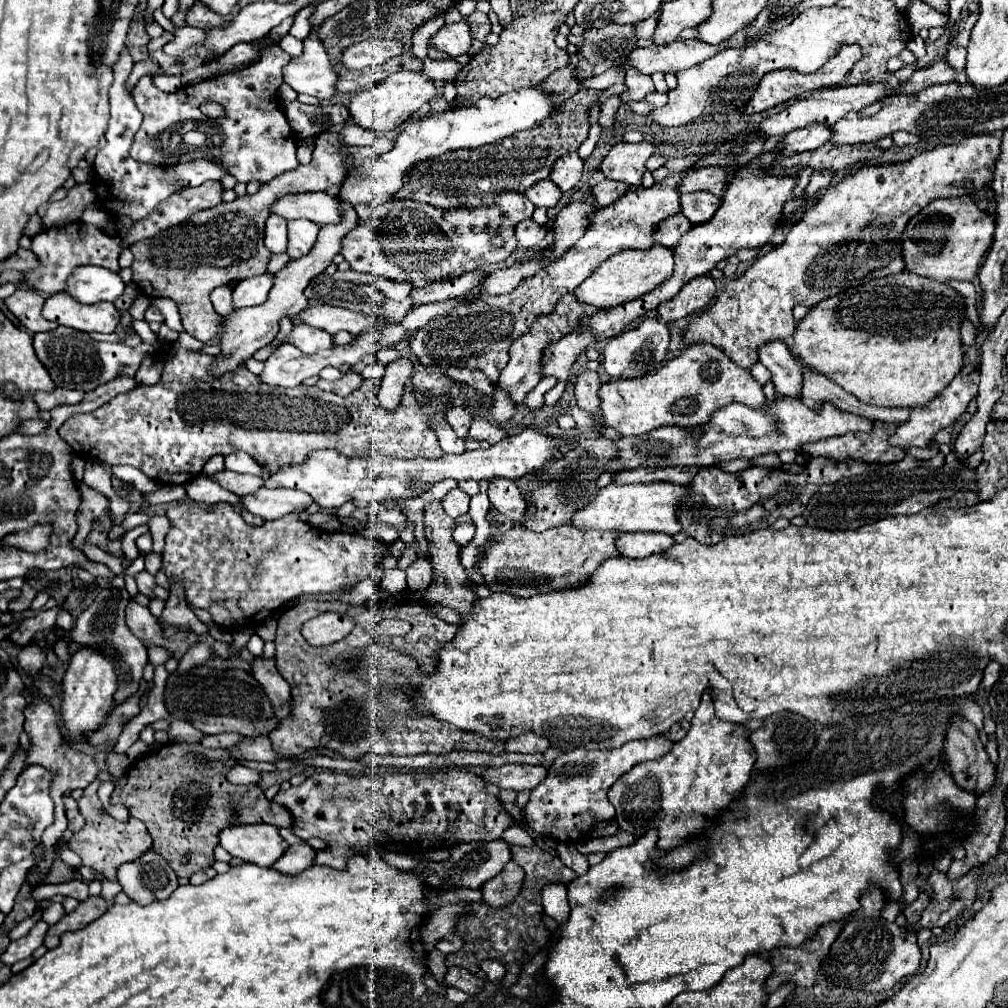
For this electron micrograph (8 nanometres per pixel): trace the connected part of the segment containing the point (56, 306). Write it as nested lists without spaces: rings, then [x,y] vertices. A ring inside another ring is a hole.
[[[64,292],[46,298],[42,316],[60,326],[68,326],[80,332],[104,332],[104,334],[114,332],[120,320],[120,314],[112,302],[98,302],[92,306],[84,306],[78,304],[76,300],[70,300],[70,296],[66,296]]]

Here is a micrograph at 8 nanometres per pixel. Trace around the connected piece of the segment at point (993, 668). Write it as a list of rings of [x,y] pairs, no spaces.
[[[990,662],[990,664],[986,666],[986,670],[984,670],[984,680],[982,680],[982,684],[984,684],[986,688],[994,686],[994,682],[998,680],[998,672],[1000,672],[1000,664],[998,664],[998,662]]]

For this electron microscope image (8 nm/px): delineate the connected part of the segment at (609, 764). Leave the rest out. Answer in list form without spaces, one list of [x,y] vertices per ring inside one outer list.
[[[652,736],[650,740],[632,740],[612,750],[574,748],[564,752],[548,768],[546,780],[532,790],[530,802],[524,808],[524,816],[528,818],[526,828],[536,834],[552,834],[560,842],[580,840],[594,824],[615,819],[615,808],[606,800],[608,788],[632,766],[660,758],[668,754],[670,748],[672,742],[666,736]]]

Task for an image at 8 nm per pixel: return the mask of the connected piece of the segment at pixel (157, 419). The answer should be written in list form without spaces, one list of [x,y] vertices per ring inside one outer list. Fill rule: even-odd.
[[[180,348],[180,350],[176,350],[174,358],[166,362],[164,372],[162,372],[162,378],[160,378],[158,384],[154,384],[154,386],[138,386],[138,388],[134,388],[134,390],[130,390],[130,392],[126,392],[126,394],[118,394],[116,398],[112,398],[112,400],[106,402],[106,404],[102,404],[98,410],[94,410],[94,412],[90,412],[90,414],[74,414],[74,416],[70,416],[70,418],[58,428],[58,434],[60,434],[60,436],[72,446],[72,450],[74,450],[76,454],[80,454],[80,456],[84,456],[84,454],[86,454],[86,456],[92,456],[92,458],[98,458],[98,460],[102,460],[102,462],[106,462],[106,464],[110,464],[110,466],[116,466],[116,464],[134,466],[134,468],[138,468],[140,472],[144,472],[146,476],[150,476],[152,480],[158,480],[158,482],[162,482],[162,484],[184,484],[188,478],[194,478],[194,476],[198,476],[198,474],[202,472],[202,468],[204,468],[204,464],[206,464],[206,460],[208,460],[210,456],[214,456],[214,454],[226,456],[226,454],[232,454],[232,452],[236,452],[236,450],[242,450],[242,452],[250,454],[250,456],[252,456],[254,460],[258,460],[258,462],[266,462],[266,464],[270,466],[270,472],[276,472],[276,468],[282,466],[282,464],[298,464],[298,462],[304,460],[304,454],[306,454],[306,452],[310,452],[310,450],[324,450],[324,448],[332,448],[332,450],[344,452],[344,454],[348,454],[348,456],[350,456],[350,454],[368,456],[368,454],[374,452],[374,450],[378,450],[378,452],[382,452],[382,454],[388,454],[388,456],[396,456],[396,458],[418,458],[418,456],[436,458],[436,456],[442,456],[442,454],[436,454],[436,434],[432,432],[430,422],[436,418],[436,412],[438,412],[438,416],[444,418],[444,416],[448,414],[448,410],[454,408],[454,404],[452,404],[450,396],[446,396],[446,394],[436,396],[436,394],[432,394],[432,392],[414,388],[412,380],[406,382],[400,404],[398,404],[392,412],[386,412],[386,410],[380,406],[380,402],[378,402],[380,380],[376,380],[376,382],[374,382],[374,380],[364,380],[362,386],[360,386],[354,394],[342,398],[342,396],[336,396],[336,394],[330,394],[330,392],[322,392],[320,388],[314,388],[314,386],[304,386],[304,384],[300,384],[300,386],[296,386],[296,388],[266,388],[264,384],[258,384],[258,376],[256,376],[256,374],[250,374],[250,372],[246,370],[246,366],[242,366],[242,368],[238,368],[238,370],[234,370],[234,372],[222,376],[222,378],[214,378],[214,376],[210,376],[210,372],[208,372],[208,368],[210,368],[212,362],[214,362],[214,356],[206,356],[206,354],[198,354],[198,352],[194,352],[194,350],[184,350],[184,348]]]

